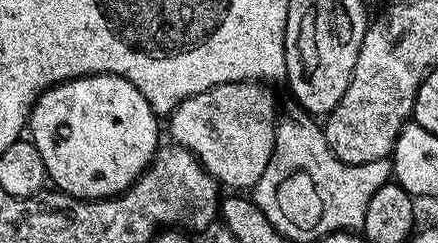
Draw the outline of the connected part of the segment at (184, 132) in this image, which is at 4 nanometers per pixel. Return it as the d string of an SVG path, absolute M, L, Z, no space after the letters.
M258 81L244 83L221 83L204 93L196 93L183 101L177 109L170 112L170 136L173 142L188 149L202 163L204 170L217 179L226 189L250 189L260 181L264 169L274 152L274 129L280 112L274 104L274 95L269 86Z

